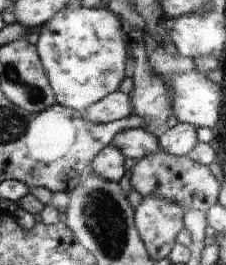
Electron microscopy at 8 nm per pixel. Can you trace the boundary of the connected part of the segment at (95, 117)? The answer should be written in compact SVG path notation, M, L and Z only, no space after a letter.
M115 91L82 112L90 123L107 124L130 117L134 114L133 99L130 94Z

